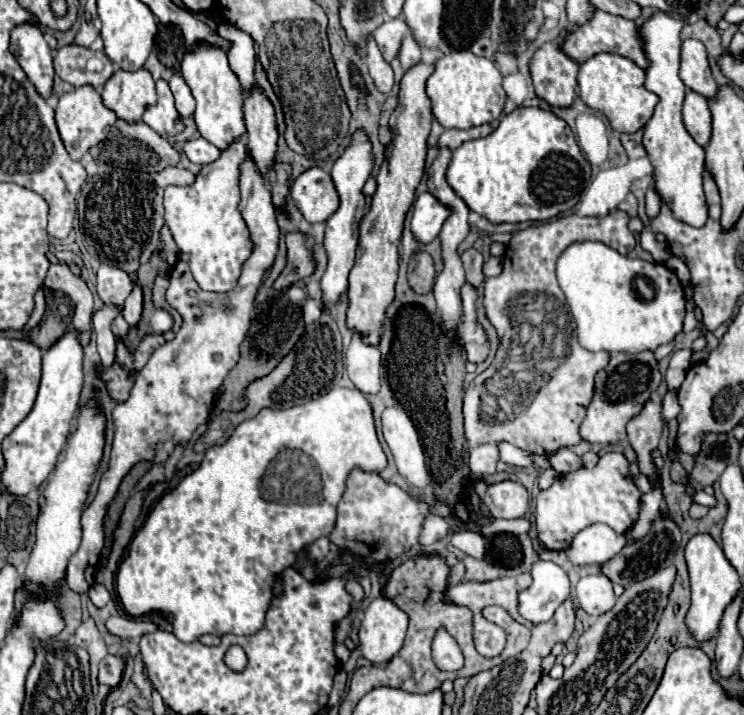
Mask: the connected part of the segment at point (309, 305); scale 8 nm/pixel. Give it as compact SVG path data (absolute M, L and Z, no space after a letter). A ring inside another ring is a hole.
M306 300L304 306L302 306L302 314L304 314L304 322L312 324L312 322L316 322L320 318L322 310L320 310L320 306L314 300Z

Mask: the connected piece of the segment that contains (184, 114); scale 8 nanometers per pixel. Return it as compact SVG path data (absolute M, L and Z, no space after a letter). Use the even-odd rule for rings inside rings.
M178 74L172 76L170 78L170 88L172 88L172 94L176 98L176 110L178 110L180 118L190 118L194 114L194 104L196 102L194 102L184 78L178 76Z

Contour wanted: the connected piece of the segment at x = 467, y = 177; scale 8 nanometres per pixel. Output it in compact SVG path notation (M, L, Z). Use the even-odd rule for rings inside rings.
M520 106L506 114L500 124L486 136L464 142L452 152L452 162L446 172L448 184L468 204L470 210L488 218L494 224L500 222L544 222L576 206L580 194L590 184L592 168L576 144L570 126L550 110Z

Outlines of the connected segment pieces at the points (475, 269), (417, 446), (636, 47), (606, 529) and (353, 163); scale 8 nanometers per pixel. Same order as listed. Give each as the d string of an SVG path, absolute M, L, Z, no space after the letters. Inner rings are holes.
M474 248L462 252L462 262L464 262L464 270L466 270L466 282L472 284L474 288L480 288L484 282L484 274L482 274L482 254Z
M390 406L382 412L382 434L384 434L384 440L386 444L390 446L392 450L392 456L396 460L396 466L398 466L398 472L410 482L414 484L416 488L424 488L428 482L430 482L430 474L426 470L426 462L424 462L424 452L422 452L422 444L420 444L420 438L418 438L418 432L410 420L410 416L400 410L400 406Z
M598 10L594 14L594 18L590 22L586 22L584 26L580 26L574 34L570 34L564 40L562 50L570 58L574 58L576 62L584 62L590 56L600 54L600 52L614 52L614 54L620 54L620 56L626 56L626 58L634 60L642 70L648 70L648 66L650 66L650 60L648 60L646 50L644 50L644 42L640 38L640 32L634 26L634 22L626 20L626 18L620 18L620 16L612 16L612 14L602 12L602 10Z
M592 524L584 528L572 540L566 556L576 566L586 564L604 564L618 554L618 548L626 544L626 536L614 532L610 526Z
M358 128L352 136L344 152L334 160L330 176L334 180L334 186L340 196L340 206L338 210L330 216L330 224L326 222L326 234L324 234L324 250L328 254L328 268L322 278L322 306L330 310L338 300L340 294L348 288L348 274L354 266L354 256L356 256L356 246L358 246L358 226L360 220L364 218L364 208L366 208L366 196L364 196L364 184L370 178L374 168L374 154L372 154L372 142L366 134L364 128Z

